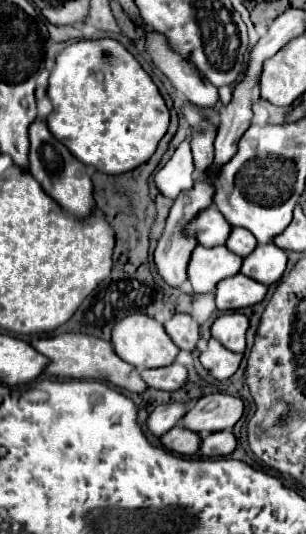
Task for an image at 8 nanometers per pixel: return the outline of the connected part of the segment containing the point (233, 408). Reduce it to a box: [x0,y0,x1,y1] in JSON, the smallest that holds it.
[181,393,243,435]

